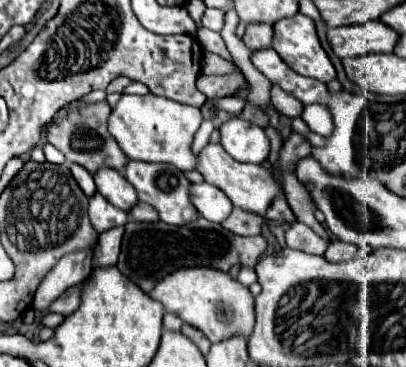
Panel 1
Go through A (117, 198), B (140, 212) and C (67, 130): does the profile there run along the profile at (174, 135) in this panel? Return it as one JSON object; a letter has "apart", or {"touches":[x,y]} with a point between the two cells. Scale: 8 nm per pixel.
{"A":"apart","B":"apart","C":{"touches":[114,137]}}

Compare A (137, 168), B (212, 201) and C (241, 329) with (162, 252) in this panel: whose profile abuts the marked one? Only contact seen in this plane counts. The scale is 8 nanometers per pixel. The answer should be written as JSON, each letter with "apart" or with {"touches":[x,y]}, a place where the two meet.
{"A":{"touches":[181,224]},"B":{"touches":[210,221]},"C":{"touches":[188,267]}}

